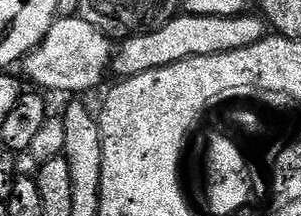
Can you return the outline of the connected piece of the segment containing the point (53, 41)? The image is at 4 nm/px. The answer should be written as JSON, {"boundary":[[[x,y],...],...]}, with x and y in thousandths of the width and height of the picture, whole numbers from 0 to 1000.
{"boundary":[[[266,74],[243,83],[193,79],[179,97],[176,120],[156,148],[150,181],[123,208],[76,273],[76,310],[83,306],[80,356],[113,380],[113,403],[133,407],[140,421],[193,417],[203,435],[243,435],[229,444],[269,444],[279,417],[309,417],[359,347],[369,324],[382,213],[369,204],[365,162],[346,157],[329,130],[316,130],[316,111],[289,111],[289,93],[276,93]]]}

